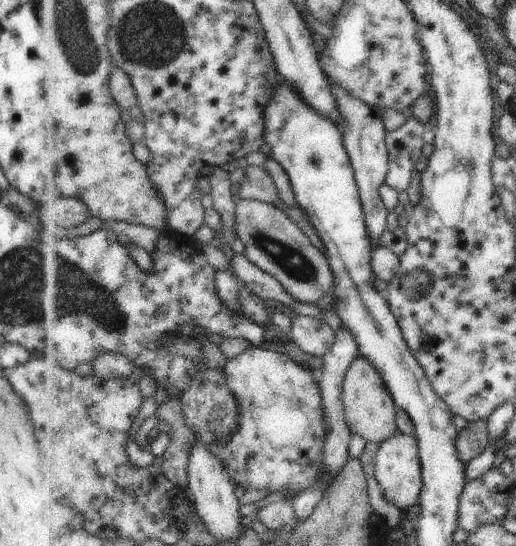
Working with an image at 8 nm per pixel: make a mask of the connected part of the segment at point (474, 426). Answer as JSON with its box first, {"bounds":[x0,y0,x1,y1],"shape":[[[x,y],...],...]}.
{"bounds":[459,419,489,465],"shape":[[[488,419],[471,421],[459,436],[459,453],[462,460],[469,465],[479,457],[489,445]]]}

